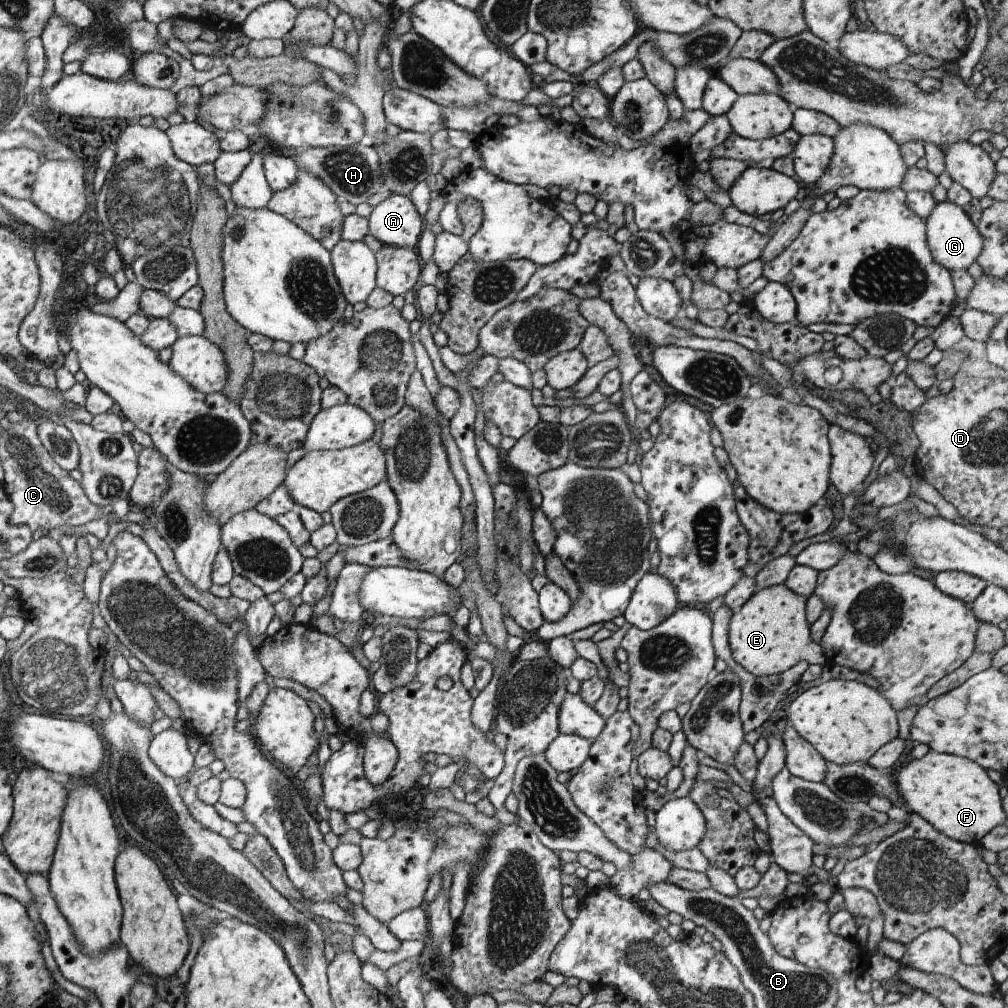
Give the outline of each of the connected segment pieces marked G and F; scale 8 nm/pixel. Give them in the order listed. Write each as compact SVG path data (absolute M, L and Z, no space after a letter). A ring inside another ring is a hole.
M948 199L937 202L933 211L925 220L926 238L932 258L950 272L956 269L967 269L975 262L982 250L983 238L978 229L960 205L950 202Z
M930 749L920 759L913 759L897 773L896 788L909 807L938 832L953 841L980 844L981 838L995 826L1004 825L1005 812L999 786L979 764L970 759Z

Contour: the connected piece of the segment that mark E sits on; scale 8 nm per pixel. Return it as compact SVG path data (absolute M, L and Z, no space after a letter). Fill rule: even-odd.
M784 583L757 590L731 616L728 638L734 660L759 677L782 674L800 661L826 667L822 647L811 637L807 597L794 593Z

